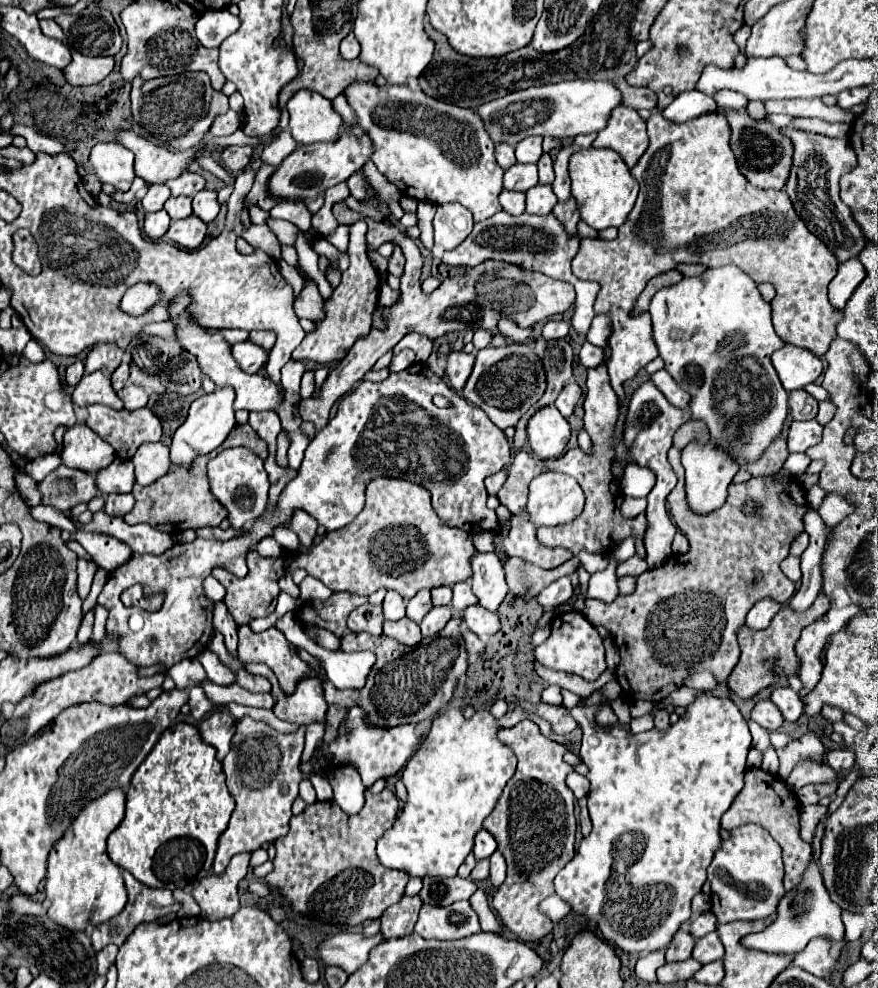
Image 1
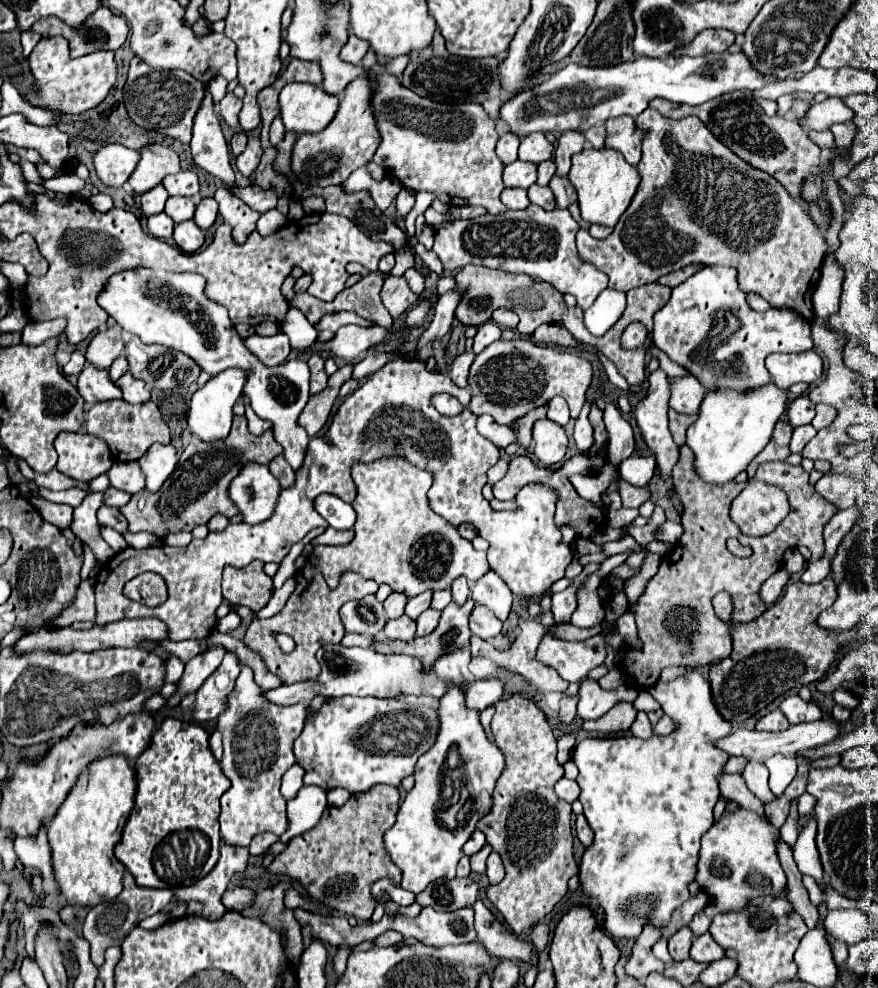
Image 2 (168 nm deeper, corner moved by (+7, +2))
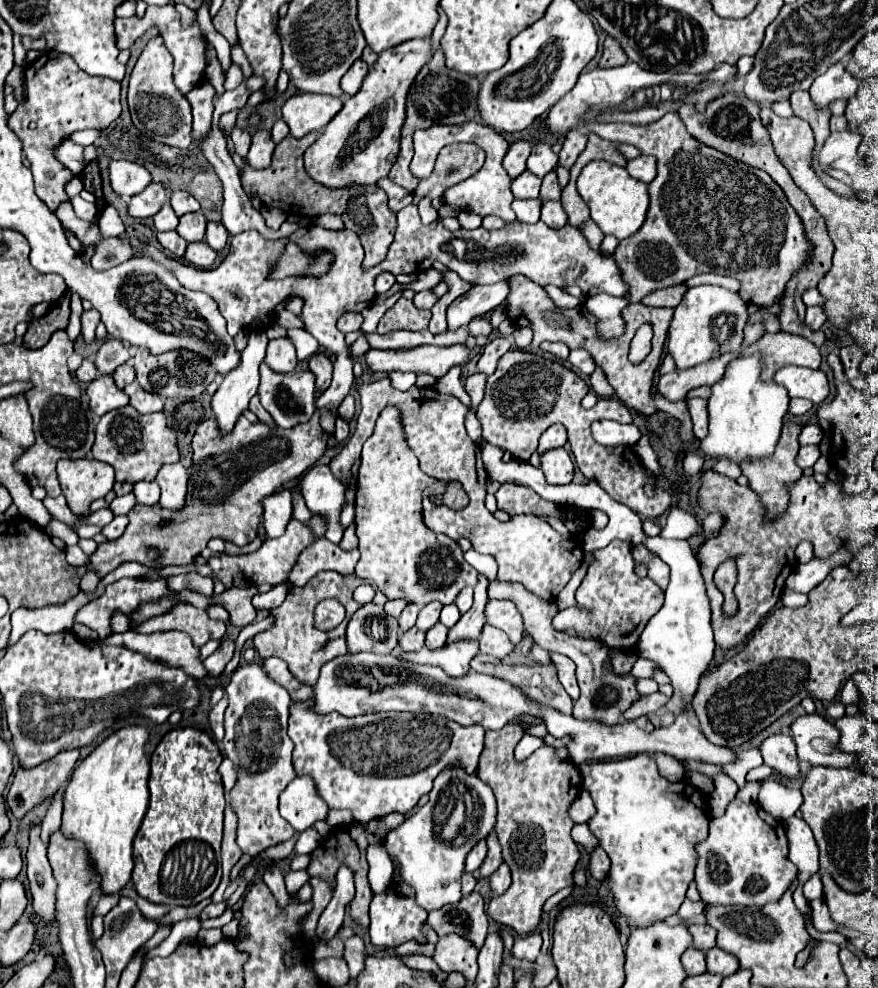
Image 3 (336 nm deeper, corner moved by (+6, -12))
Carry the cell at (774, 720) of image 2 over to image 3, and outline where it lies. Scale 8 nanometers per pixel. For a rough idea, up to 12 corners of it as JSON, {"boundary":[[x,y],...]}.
{"boundary":[[769,735],[759,751],[779,775],[799,775],[791,735]]}

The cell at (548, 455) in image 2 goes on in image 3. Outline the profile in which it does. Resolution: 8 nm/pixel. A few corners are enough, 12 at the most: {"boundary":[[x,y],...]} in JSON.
{"boundary":[[563,447],[541,455],[547,483],[567,485],[573,461]]}

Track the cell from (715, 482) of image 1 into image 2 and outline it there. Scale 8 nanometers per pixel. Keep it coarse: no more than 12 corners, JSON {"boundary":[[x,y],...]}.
{"boundary":[[712,389],[686,445],[706,483],[768,445],[788,391]]}

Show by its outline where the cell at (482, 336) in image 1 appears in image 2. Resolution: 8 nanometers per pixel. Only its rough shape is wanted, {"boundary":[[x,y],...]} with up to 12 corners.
{"boundary":[[488,321],[478,327],[474,353],[502,337],[502,327]]}

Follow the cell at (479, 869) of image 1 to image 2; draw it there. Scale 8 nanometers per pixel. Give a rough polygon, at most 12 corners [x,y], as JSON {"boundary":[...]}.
{"boundary":[[484,845],[470,857],[472,871],[484,873],[486,859],[492,853],[490,845]]}

